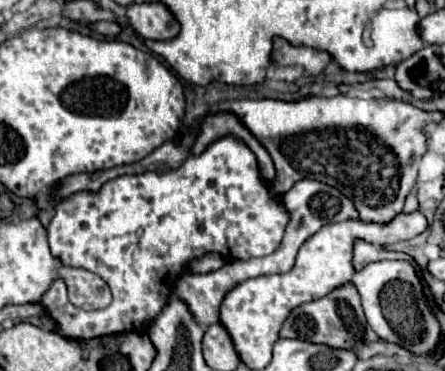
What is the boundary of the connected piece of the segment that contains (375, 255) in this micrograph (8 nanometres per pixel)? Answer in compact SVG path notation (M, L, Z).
M363 239L355 241L355 245L353 245L353 267L363 269L371 261L385 261L385 259L401 259L401 261L409 261L411 265L415 265L415 261L409 255L405 255L405 253L385 251L383 247L371 245L371 243L363 241Z

